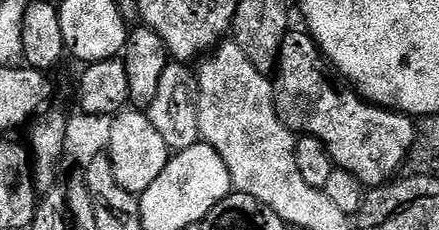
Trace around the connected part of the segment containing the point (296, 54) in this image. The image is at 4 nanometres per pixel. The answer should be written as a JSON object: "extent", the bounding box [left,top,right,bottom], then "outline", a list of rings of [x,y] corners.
{"extent":[272,31,417,187],"outline":[[[290,31],[285,36],[272,83],[281,122],[294,135],[319,139],[336,168],[355,175],[366,187],[386,184],[398,176],[417,138],[414,118],[366,101],[338,76],[310,33]]]}

